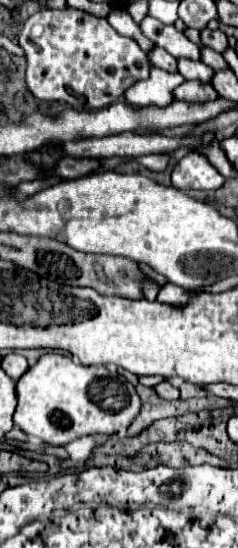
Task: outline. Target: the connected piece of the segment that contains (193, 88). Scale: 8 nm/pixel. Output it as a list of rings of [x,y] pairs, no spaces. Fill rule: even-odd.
[[[184,81],[182,85],[178,85],[178,89],[174,89],[172,95],[176,99],[188,101],[188,103],[206,103],[206,101],[212,101],[218,97],[214,87],[202,85],[202,81]]]

